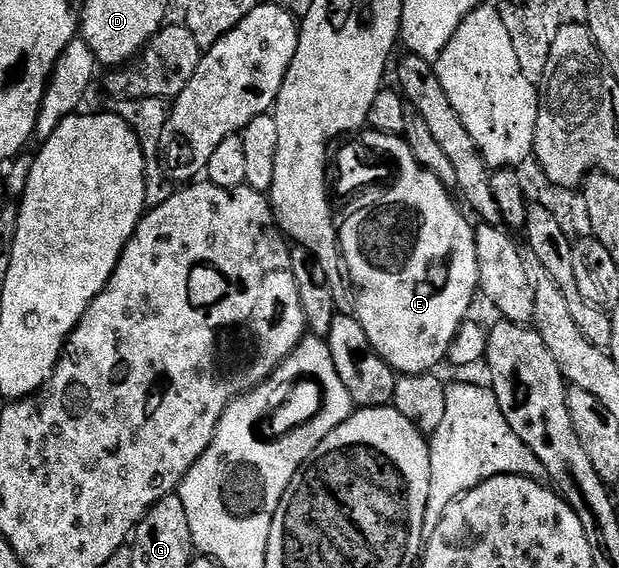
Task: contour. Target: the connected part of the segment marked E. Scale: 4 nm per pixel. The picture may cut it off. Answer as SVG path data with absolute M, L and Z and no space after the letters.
M365 131L364 138L369 145L391 151L391 157L401 161L403 173L393 197L385 201L384 207L353 217L346 225L339 253L342 258L345 256L343 265L348 280L353 280L355 316L363 331L367 331L371 347L375 347L375 351L394 371L401 375L427 373L436 370L436 365L446 360L456 333L470 316L473 296L478 296L477 235L474 226L469 226L468 219L461 214L462 206L455 200L454 194L439 183L431 171L424 169L415 155L411 155L411 147L404 136Z

